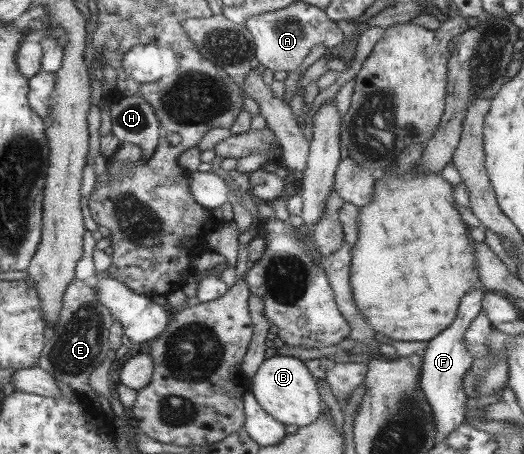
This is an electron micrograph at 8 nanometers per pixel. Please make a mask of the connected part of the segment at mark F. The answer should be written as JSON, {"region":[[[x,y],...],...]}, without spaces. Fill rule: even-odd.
{"region":[[[471,288],[458,305],[458,316],[454,319],[454,323],[427,342],[426,349],[423,351],[419,386],[426,397],[427,403],[431,406],[434,427],[440,436],[453,432],[466,418],[465,402],[467,397],[463,394],[460,376],[465,374],[473,358],[470,352],[467,352],[463,347],[463,334],[469,328],[473,317],[481,310],[483,294],[484,292],[481,292],[481,290]]]}

